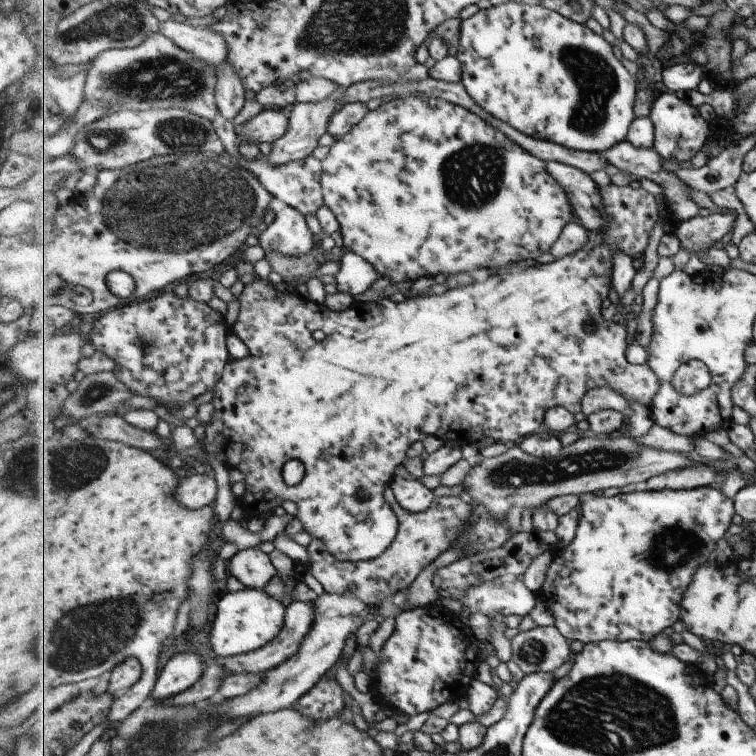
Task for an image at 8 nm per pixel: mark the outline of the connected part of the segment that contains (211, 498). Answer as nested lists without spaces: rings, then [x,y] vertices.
[[[205,472],[181,482],[181,490],[177,490],[177,496],[189,508],[203,508],[215,502],[217,490],[217,480],[212,473]]]

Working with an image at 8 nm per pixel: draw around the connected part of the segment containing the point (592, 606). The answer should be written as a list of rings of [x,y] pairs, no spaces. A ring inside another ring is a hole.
[[[711,487],[634,491],[614,497],[585,492],[579,498],[582,516],[574,539],[553,557],[539,594],[553,612],[556,627],[570,641],[651,642],[681,619],[681,600],[695,572],[713,559],[717,544],[728,536],[736,513],[734,500]]]

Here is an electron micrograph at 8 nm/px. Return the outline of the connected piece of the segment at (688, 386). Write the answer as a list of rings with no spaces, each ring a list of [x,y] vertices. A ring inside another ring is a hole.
[[[689,360],[676,368],[671,376],[671,385],[682,395],[693,395],[711,386],[711,371],[702,360]]]

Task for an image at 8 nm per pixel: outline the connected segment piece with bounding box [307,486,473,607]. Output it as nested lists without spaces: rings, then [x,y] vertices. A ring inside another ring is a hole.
[[[391,486],[385,489],[384,497],[400,518],[400,529],[393,544],[379,558],[361,562],[337,560],[319,538],[314,538],[307,547],[309,572],[320,582],[325,592],[360,598],[369,607],[377,607],[384,600],[391,599],[396,592],[405,592],[421,574],[421,570],[431,566],[441,554],[451,549],[473,514],[471,502],[463,496],[437,497],[429,510],[420,513],[407,512],[397,502]]]

